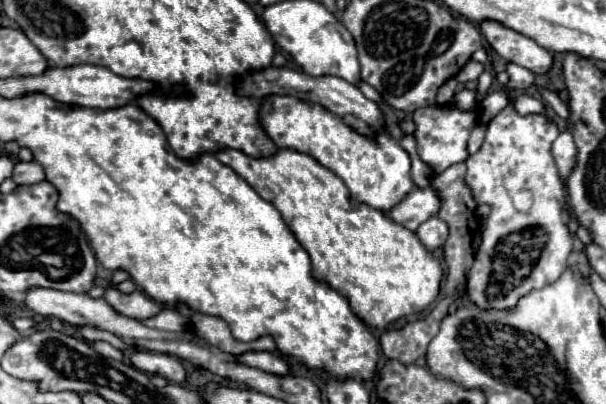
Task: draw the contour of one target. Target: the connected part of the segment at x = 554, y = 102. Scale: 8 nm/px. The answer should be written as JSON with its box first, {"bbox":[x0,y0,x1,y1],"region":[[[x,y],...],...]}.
{"bbox":[541,90,569,120],"region":[[[541,90],[541,94],[543,94],[543,98],[547,100],[547,104],[563,118],[563,120],[567,120],[569,118],[569,110],[567,110],[567,106],[561,102],[561,98],[555,94],[555,92],[551,92],[551,90]]]}

